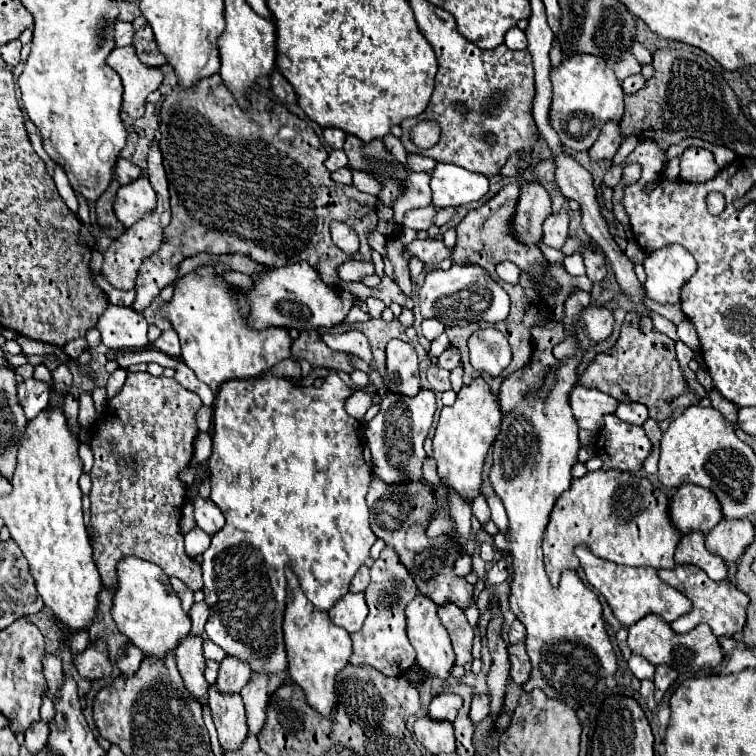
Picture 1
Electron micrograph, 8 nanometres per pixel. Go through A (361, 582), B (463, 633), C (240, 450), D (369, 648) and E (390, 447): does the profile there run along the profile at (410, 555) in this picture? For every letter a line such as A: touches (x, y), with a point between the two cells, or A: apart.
A: apart
B: touches (452, 603)
C: touches (368, 509)
D: touches (404, 565)
E: touches (397, 482)

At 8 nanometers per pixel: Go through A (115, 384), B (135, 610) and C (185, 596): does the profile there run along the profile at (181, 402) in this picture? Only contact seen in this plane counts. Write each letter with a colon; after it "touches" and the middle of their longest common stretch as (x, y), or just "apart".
A: touches (121, 388)
B: touches (140, 558)
C: touches (182, 582)

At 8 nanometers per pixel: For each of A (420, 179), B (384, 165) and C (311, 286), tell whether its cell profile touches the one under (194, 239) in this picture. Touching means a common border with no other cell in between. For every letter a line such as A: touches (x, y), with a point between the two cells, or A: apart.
A: touches (394, 216)
B: touches (383, 202)
C: touches (309, 265)

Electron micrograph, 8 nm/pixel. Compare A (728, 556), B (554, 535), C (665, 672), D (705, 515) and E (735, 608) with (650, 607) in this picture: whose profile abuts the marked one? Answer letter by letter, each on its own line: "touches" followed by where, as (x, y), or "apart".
A: apart
B: touches (607, 558)
C: apart
D: apart
E: touches (679, 591)

